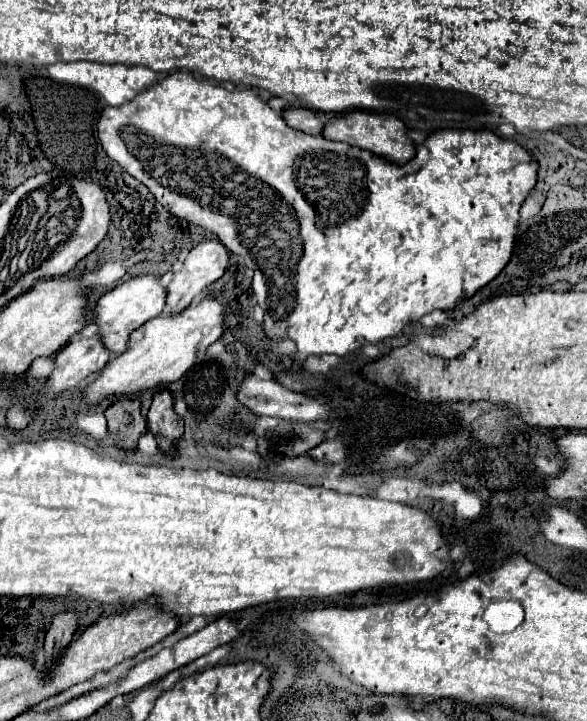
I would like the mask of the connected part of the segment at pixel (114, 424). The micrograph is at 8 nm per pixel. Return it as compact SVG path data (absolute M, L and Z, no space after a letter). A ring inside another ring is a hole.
M119 398L105 410L109 432L119 434L121 442L117 444L123 450L135 450L137 440L147 432L145 418L141 416L141 402Z

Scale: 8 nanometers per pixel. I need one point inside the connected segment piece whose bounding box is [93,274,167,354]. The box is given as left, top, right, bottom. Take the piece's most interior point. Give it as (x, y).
(127, 307)

